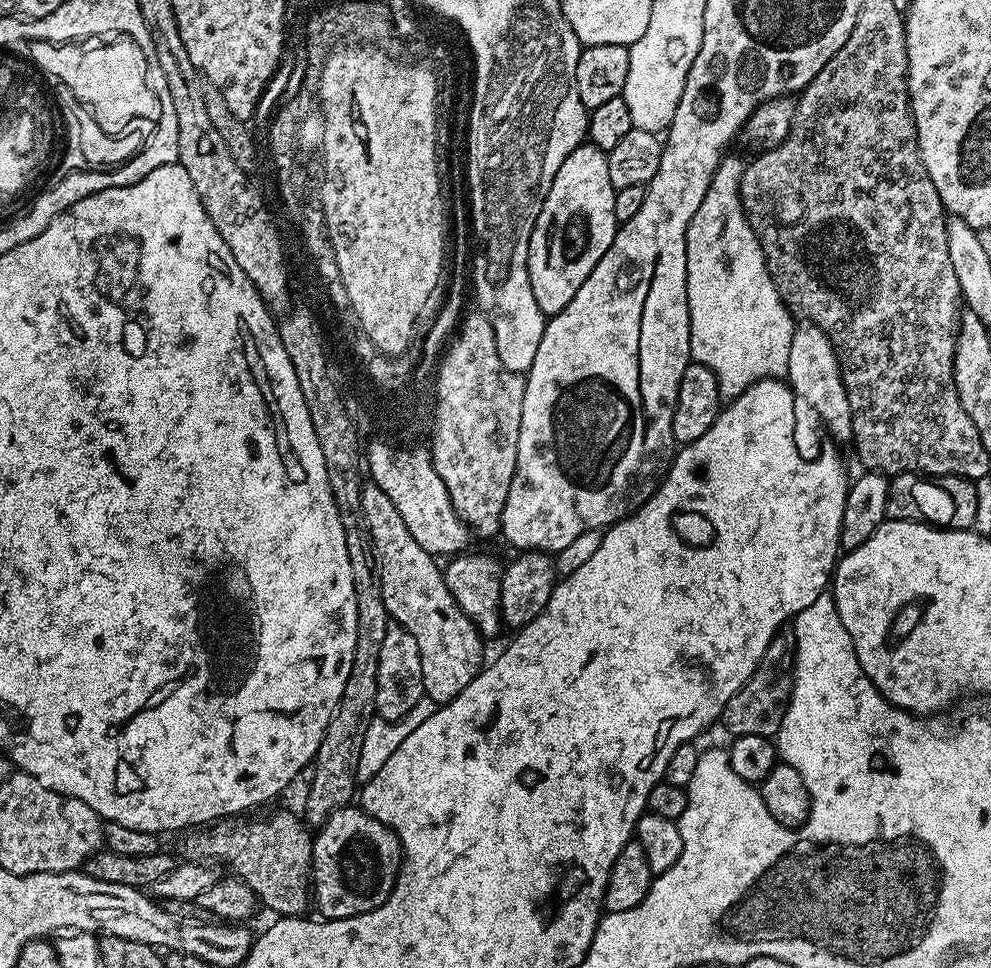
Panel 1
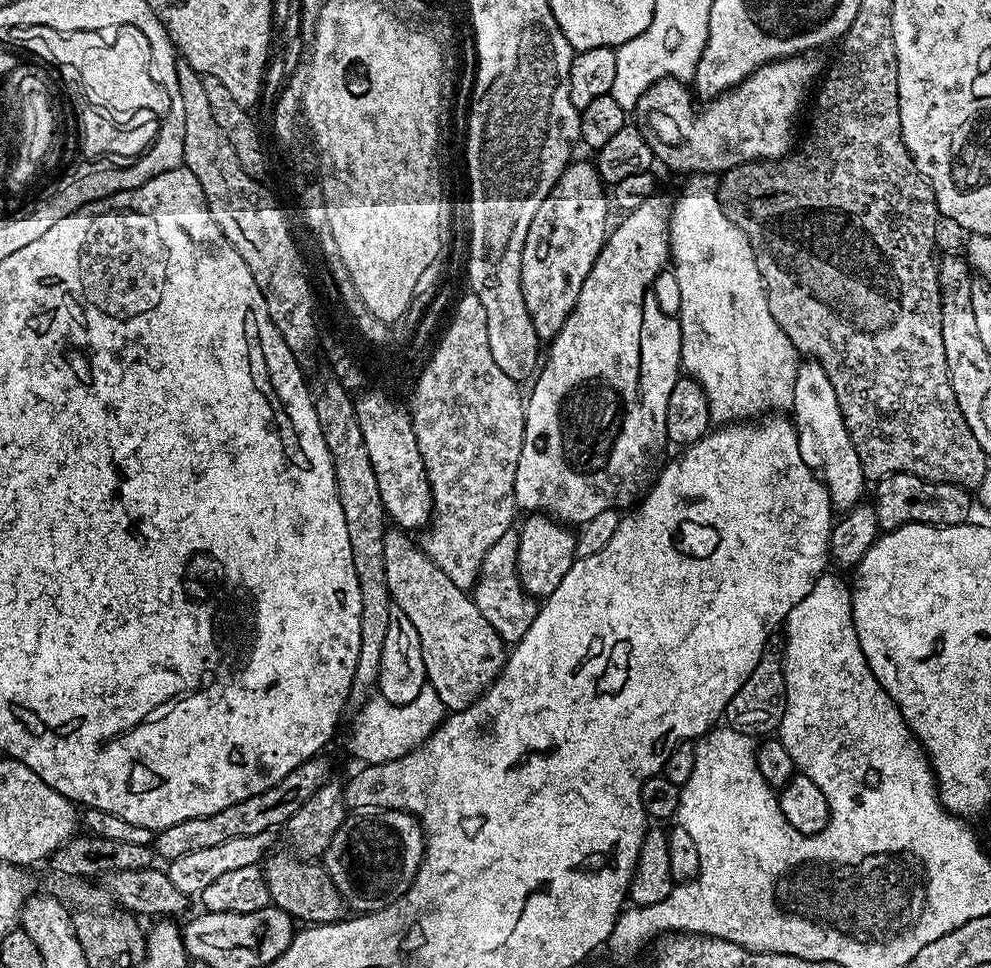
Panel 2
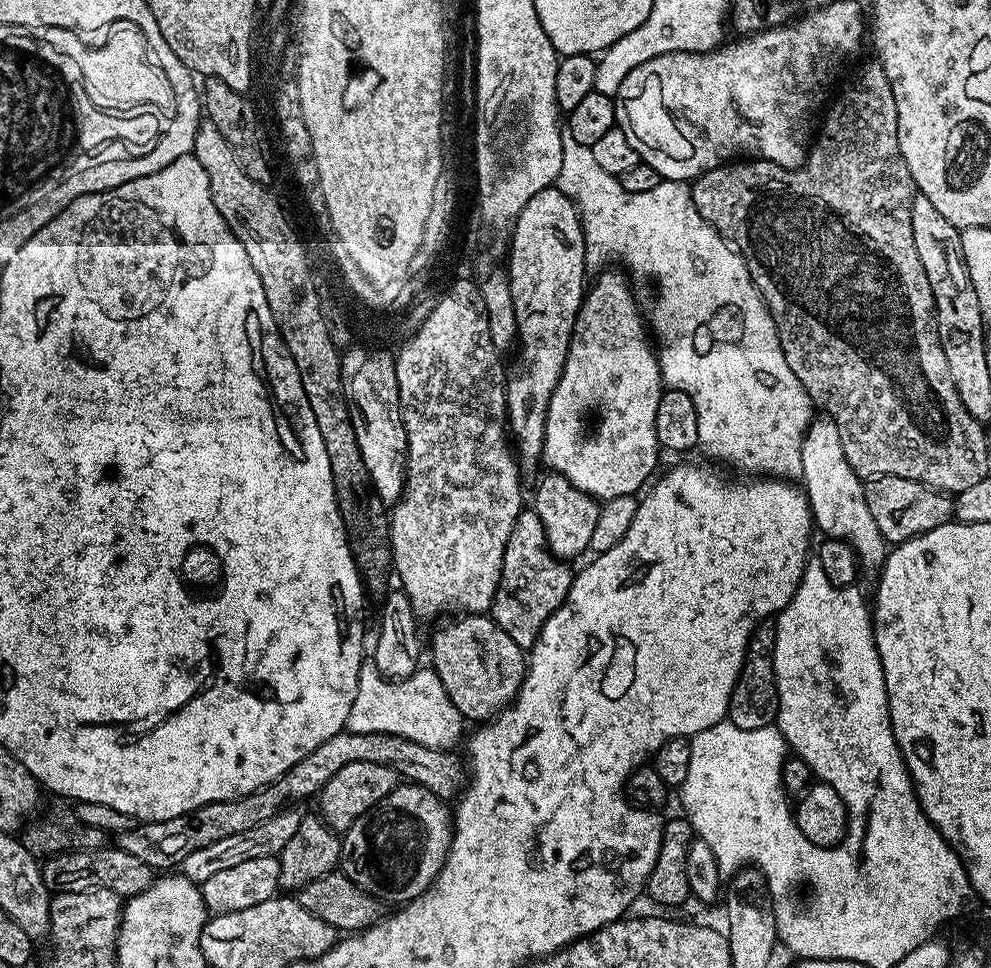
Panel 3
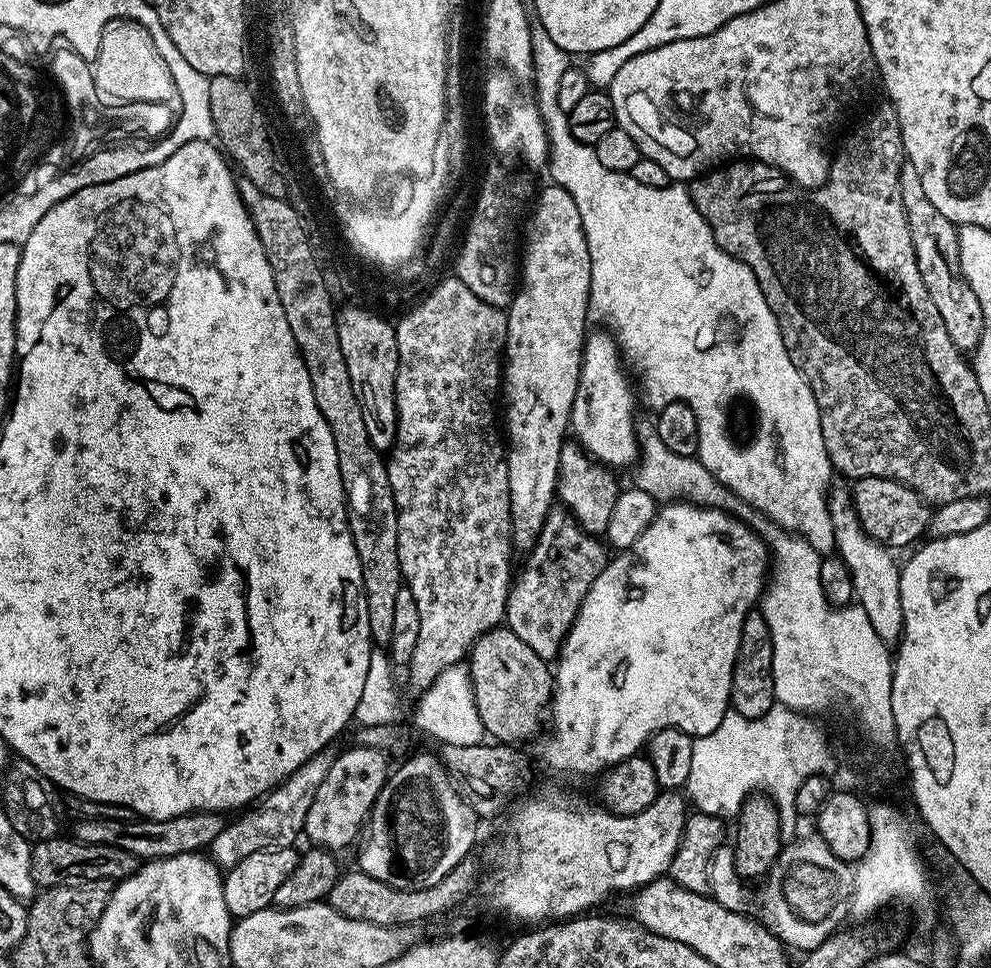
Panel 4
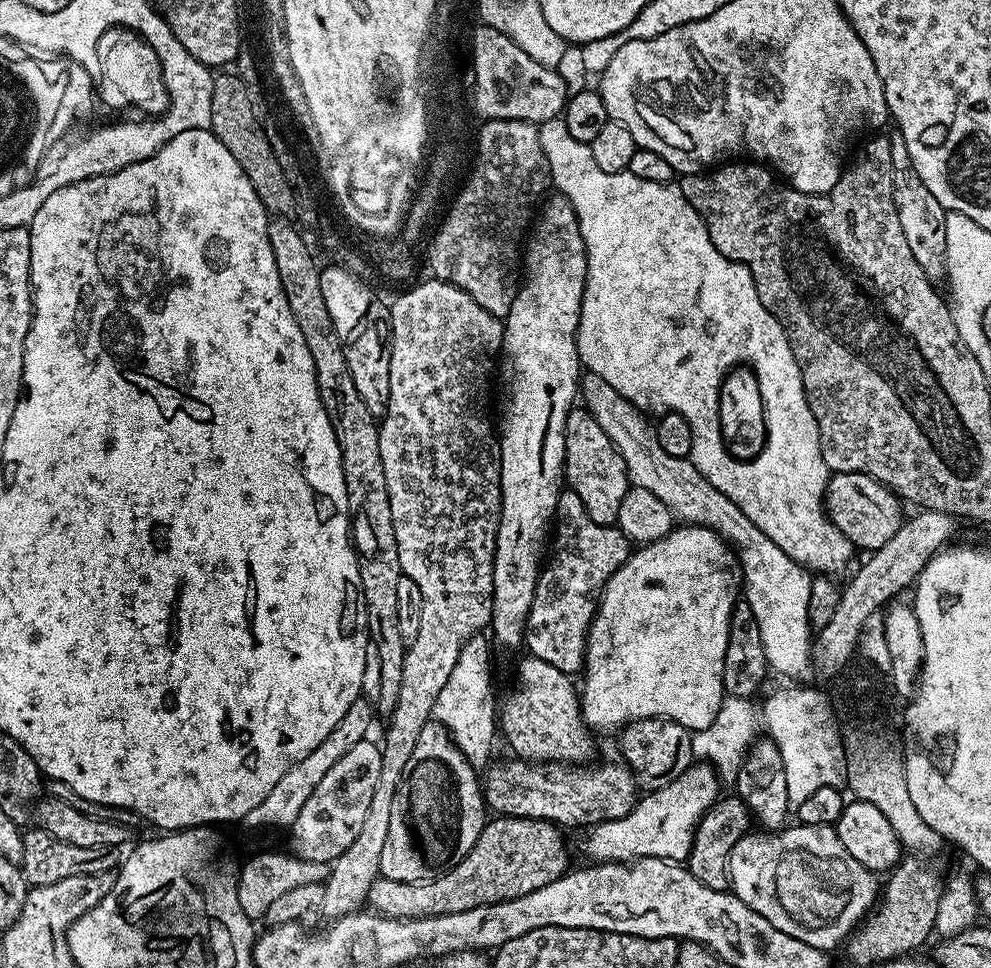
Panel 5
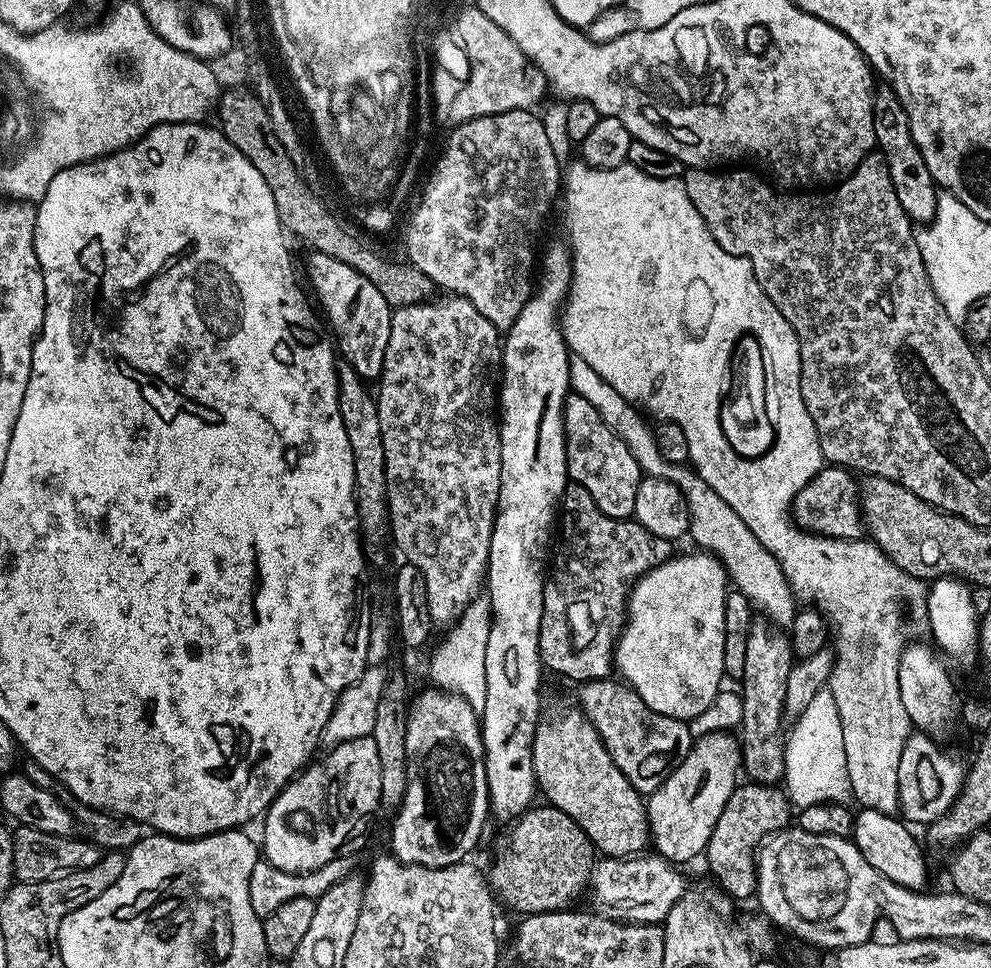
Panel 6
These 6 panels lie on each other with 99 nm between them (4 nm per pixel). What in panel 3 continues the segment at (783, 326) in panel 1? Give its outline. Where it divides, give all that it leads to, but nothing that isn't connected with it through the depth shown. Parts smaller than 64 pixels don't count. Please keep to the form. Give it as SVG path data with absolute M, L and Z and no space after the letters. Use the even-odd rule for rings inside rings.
M567 130L562 131L562 170L558 174L555 187L559 188L562 194L571 196L576 202L577 210L580 211L580 222L584 226L585 261L592 263L593 260L596 264L604 264L607 260L621 260L622 263L629 264L636 272L645 272L648 276L656 276L656 284L660 287L660 301L657 302L656 309L652 312L652 320L650 316L650 324L654 332L654 327L656 327L656 332L660 335L660 344L658 340L660 378L665 389L673 388L690 394L690 398L694 402L694 410L698 410L699 447L704 448L706 455L713 456L716 460L725 460L726 463L733 464L740 472L752 472L748 474L756 478L775 478L792 482L803 477L804 434L814 419L813 397L808 395L802 382L798 382L794 370L790 370L790 366L782 354L780 339L776 333L776 323L772 321L772 315L768 313L760 291L756 289L756 284L752 281L752 275L746 262L727 240L723 240L716 233L714 226L706 223L702 214L698 214L692 201L691 187L684 182L662 182L658 186L654 186L654 190L646 190L642 194L630 194L623 188L617 177L611 176L609 172L602 170L602 166L598 166L591 147L574 142L574 138Z

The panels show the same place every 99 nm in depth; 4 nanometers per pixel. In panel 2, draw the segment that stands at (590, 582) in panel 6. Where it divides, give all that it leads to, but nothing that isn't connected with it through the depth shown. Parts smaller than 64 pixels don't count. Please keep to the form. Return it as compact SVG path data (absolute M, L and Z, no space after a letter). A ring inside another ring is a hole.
M513 530L502 534L502 538L498 538L498 542L494 542L494 546L490 546L480 567L480 577L476 579L470 592L482 618L486 618L486 622L490 622L490 626L494 626L494 630L508 646L517 644L522 638L522 634L526 634L526 630L530 630L530 622L534 622L538 607L537 601L524 591L516 573L516 551L519 537L519 531Z

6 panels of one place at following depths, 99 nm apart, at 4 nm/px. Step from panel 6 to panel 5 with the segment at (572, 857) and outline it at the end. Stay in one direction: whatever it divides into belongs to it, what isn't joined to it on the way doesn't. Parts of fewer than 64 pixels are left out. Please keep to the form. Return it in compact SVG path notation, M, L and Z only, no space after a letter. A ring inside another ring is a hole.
M496 816L485 823L478 834L478 842L454 867L442 876L426 880L422 884L410 882L394 882L378 878L368 891L367 907L377 916L390 919L413 920L416 917L450 915L455 912L468 911L476 905L506 902L514 898L522 898L522 894L530 894L550 882L554 882L569 871L568 848L564 845L565 833L557 825L548 820L535 820L525 816Z

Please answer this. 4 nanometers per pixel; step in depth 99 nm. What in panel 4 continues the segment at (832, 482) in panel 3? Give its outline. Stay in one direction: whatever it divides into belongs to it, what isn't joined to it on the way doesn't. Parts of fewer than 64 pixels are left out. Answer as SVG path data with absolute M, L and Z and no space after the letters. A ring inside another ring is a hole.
M833 487L828 493L828 509L830 510L830 522L834 526L834 536L836 538L835 551L841 560L846 562L846 566L852 575L854 590L856 591L855 599L858 601L860 608L866 610L867 616L870 617L870 623L874 625L874 630L882 642L892 646L900 639L904 633L904 619L902 618L902 594L900 593L900 569L901 565L896 564L893 549L889 548L887 543L876 540L860 524L860 515L856 513L856 503L852 500L852 493L847 487Z

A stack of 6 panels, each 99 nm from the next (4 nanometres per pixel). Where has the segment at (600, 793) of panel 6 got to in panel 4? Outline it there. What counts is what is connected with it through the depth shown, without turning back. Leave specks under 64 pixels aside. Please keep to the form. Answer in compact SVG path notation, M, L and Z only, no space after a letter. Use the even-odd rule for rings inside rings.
M507 626L491 628L473 642L472 651L466 657L466 667L472 679L474 702L478 706L478 718L482 718L485 733L496 742L516 742L512 740L528 740L540 728L540 707L551 705L554 672L549 661L538 658L518 634L514 634Z

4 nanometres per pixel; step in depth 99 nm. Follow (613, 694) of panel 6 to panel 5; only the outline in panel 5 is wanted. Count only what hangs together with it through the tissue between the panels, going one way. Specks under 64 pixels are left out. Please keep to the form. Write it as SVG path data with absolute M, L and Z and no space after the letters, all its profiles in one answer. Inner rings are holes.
M667 718L633 720L619 729L620 752L623 763L636 773L636 782L641 789L655 790L674 782L694 763L692 732L678 722Z

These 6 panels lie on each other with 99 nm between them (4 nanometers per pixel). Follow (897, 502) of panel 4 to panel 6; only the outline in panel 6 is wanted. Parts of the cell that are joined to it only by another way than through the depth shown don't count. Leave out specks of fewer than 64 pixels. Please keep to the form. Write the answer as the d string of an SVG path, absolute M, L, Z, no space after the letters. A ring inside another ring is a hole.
M824 466L802 486L792 501L791 513L799 528L805 528L816 536L829 536L835 540L858 540L865 535L864 513L860 510L858 484L849 469Z

